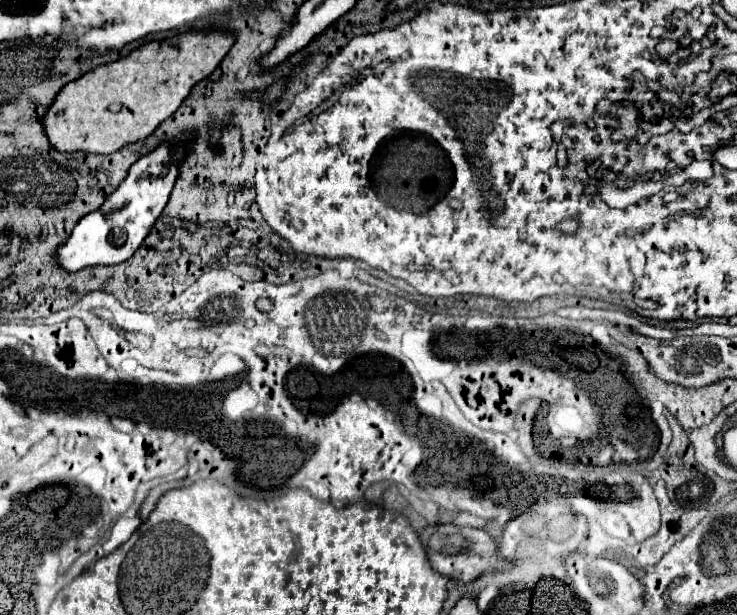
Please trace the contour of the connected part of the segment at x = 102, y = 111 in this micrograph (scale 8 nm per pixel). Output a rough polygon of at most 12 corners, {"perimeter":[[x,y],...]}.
{"perimeter":[[226,33],[146,43],[70,81],[40,121],[62,153],[142,141],[218,67]]}

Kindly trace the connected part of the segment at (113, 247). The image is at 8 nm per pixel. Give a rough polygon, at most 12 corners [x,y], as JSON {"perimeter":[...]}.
{"perimeter":[[182,145],[136,161],[54,251],[74,273],[132,257],[168,203]]}

